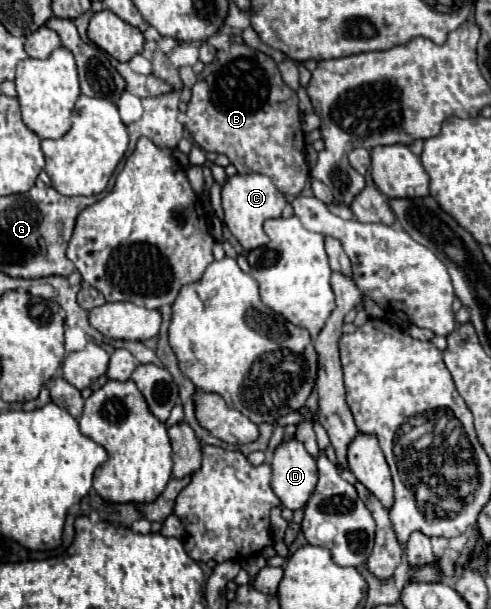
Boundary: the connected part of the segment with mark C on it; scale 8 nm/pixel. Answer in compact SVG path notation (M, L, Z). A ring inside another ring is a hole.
M236 174L228 178L228 182L222 188L222 208L224 208L224 224L230 230L230 234L242 244L244 250L254 250L258 246L268 244L268 236L262 228L264 220L278 218L286 206L284 194L274 186L274 182L268 176L262 174Z

